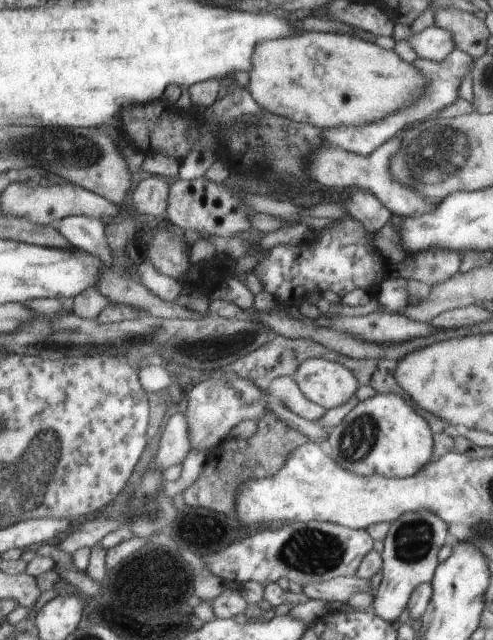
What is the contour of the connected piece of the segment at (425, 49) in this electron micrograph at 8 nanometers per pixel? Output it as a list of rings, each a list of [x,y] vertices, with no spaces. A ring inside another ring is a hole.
[[[393,23],[391,38],[406,43],[414,50],[415,56],[431,62],[441,62],[453,50],[452,38],[447,31],[430,26],[420,33],[411,32],[409,26]]]

